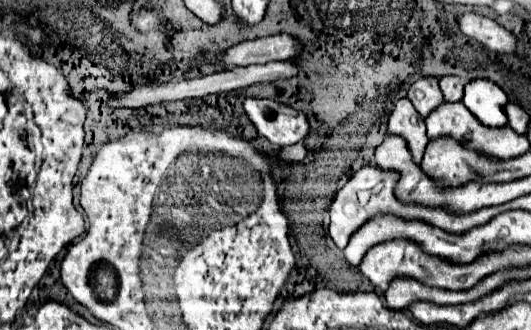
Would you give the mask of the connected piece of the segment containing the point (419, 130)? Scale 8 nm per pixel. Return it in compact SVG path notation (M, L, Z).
M408 97L400 99L394 107L394 111L390 113L388 133L402 135L408 141L408 147L414 155L414 161L416 163L422 161L422 155L424 155L424 149L428 143L426 125L424 125L424 119L418 115L418 111L414 109L414 105Z

